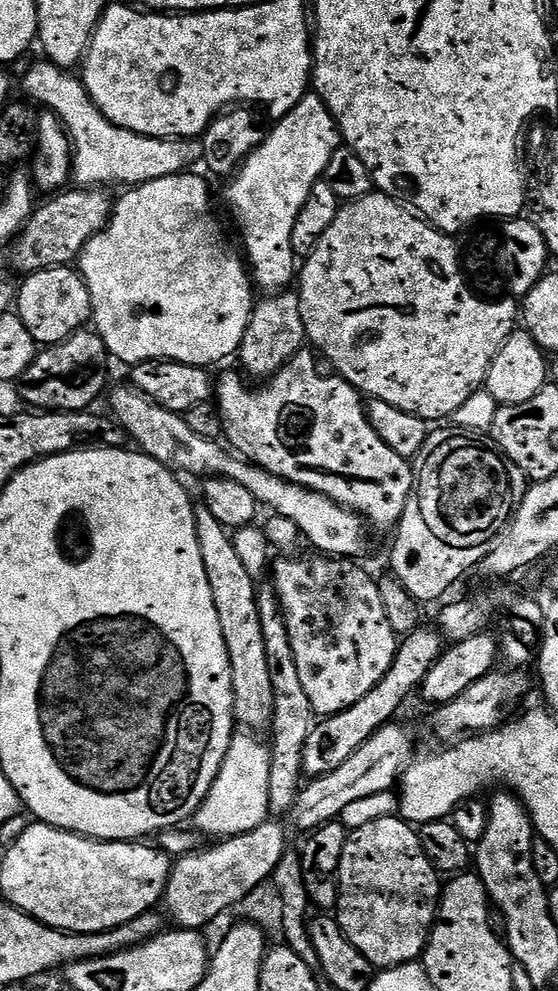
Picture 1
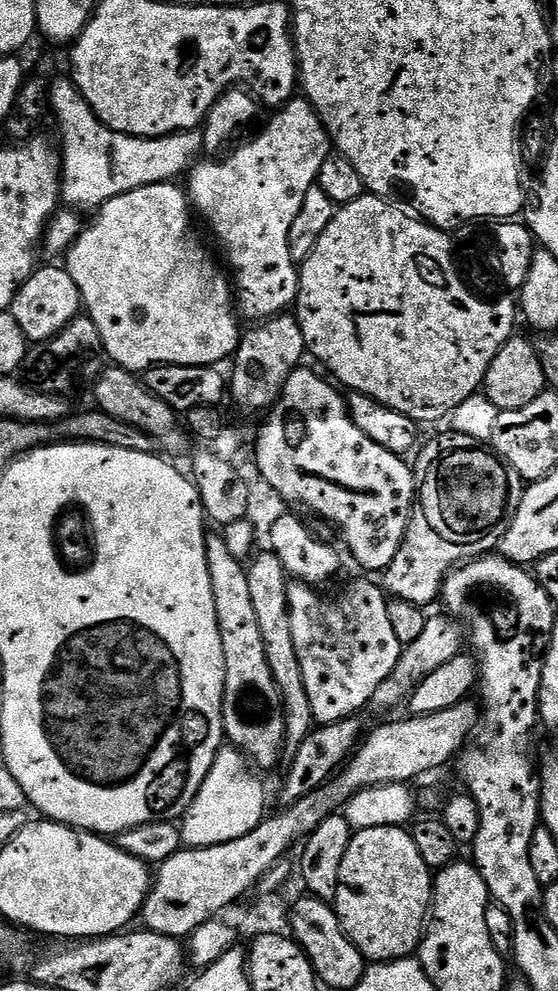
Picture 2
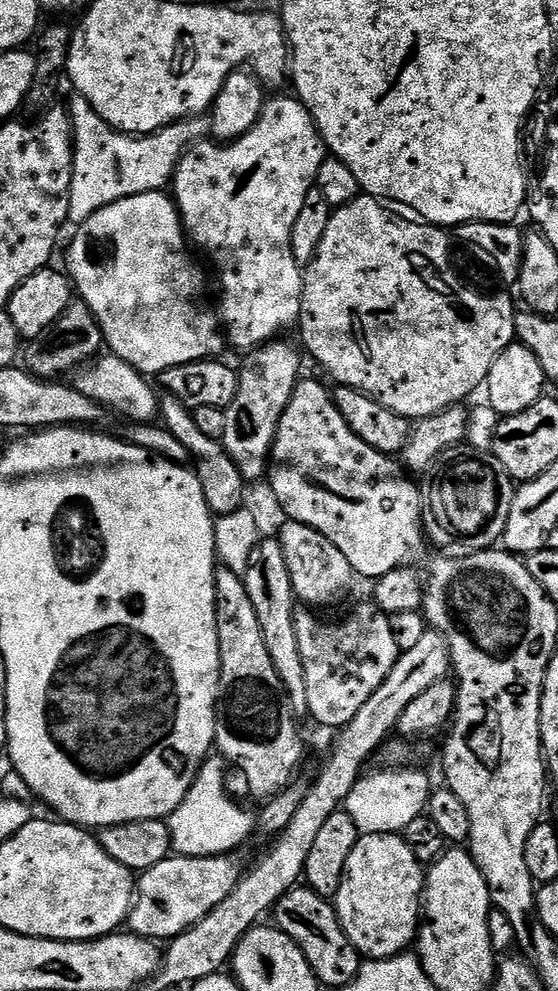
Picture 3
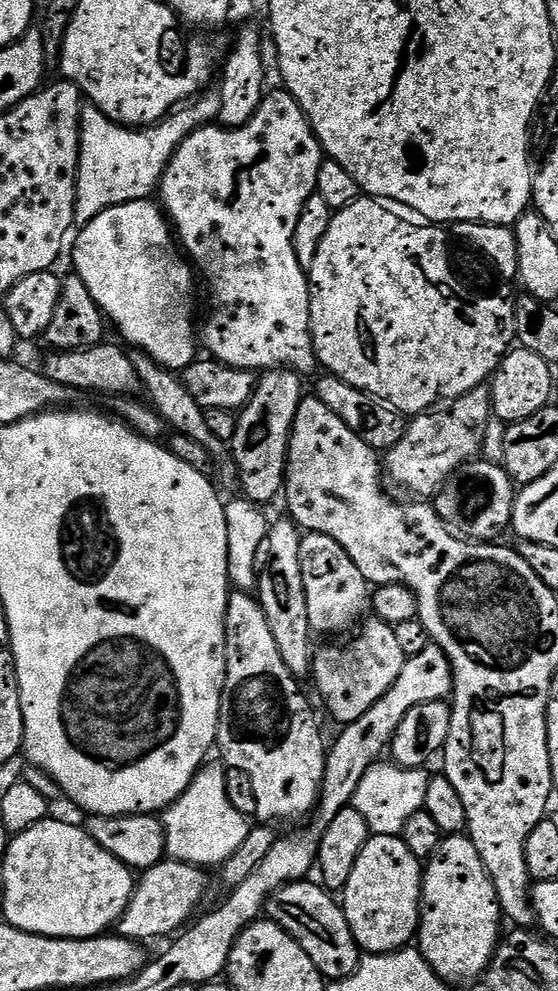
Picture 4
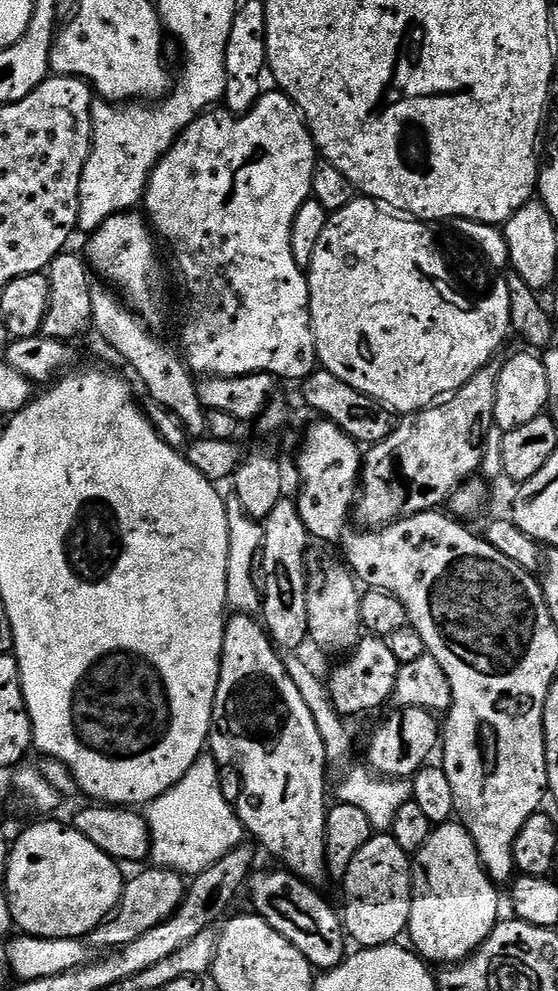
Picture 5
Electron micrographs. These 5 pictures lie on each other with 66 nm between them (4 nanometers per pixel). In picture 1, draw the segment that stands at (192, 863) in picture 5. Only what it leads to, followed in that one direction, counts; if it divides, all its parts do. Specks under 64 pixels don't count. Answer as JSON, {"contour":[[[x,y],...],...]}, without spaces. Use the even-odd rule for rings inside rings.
{"contour":[[[233,735],[230,750],[226,750],[226,758],[222,762],[222,770],[218,770],[218,778],[214,778],[214,786],[210,786],[210,794],[206,794],[199,810],[196,811],[195,831],[205,837],[241,836],[269,819],[270,748],[267,743],[259,744],[256,741],[259,739],[255,735],[244,735],[248,736]]]}

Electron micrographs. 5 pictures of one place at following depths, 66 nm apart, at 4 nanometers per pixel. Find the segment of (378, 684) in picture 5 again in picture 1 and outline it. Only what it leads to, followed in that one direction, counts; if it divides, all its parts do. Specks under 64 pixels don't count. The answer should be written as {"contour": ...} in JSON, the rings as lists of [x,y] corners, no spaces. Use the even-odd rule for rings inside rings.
{"contour":[[[288,554],[271,565],[270,584],[280,599],[284,621],[290,634],[290,650],[298,662],[298,679],[310,697],[310,706],[317,717],[333,716],[366,698],[390,670],[396,657],[398,637],[386,619],[379,583],[352,558],[333,558],[323,554],[296,556]]]}

